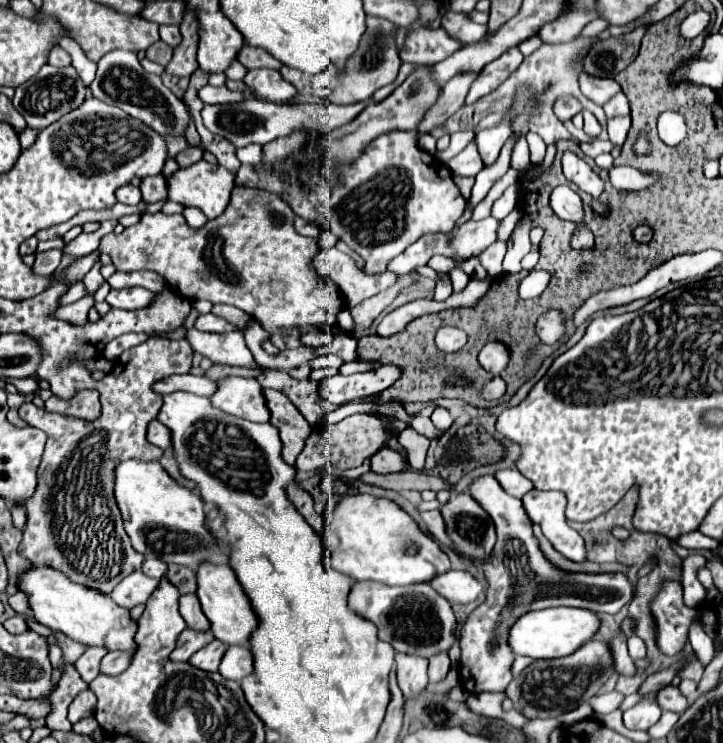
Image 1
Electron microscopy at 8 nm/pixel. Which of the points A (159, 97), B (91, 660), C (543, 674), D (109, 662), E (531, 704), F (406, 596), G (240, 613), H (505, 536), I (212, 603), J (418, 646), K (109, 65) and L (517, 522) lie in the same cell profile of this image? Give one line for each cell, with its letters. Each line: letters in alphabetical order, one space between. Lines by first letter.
A K
B
C E
D
F J
G I
H L

